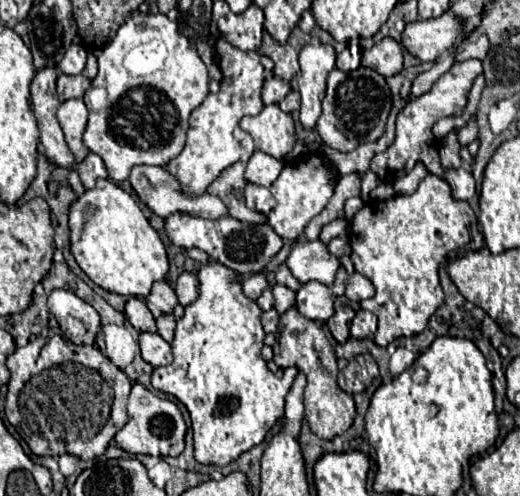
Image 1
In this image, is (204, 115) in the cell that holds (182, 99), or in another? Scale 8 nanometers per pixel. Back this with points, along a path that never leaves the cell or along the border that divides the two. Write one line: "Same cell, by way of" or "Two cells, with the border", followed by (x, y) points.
Two cells, with the border (164, 167), (165, 164), (168, 164), (183, 151), (191, 112), (198, 108), (210, 93)

